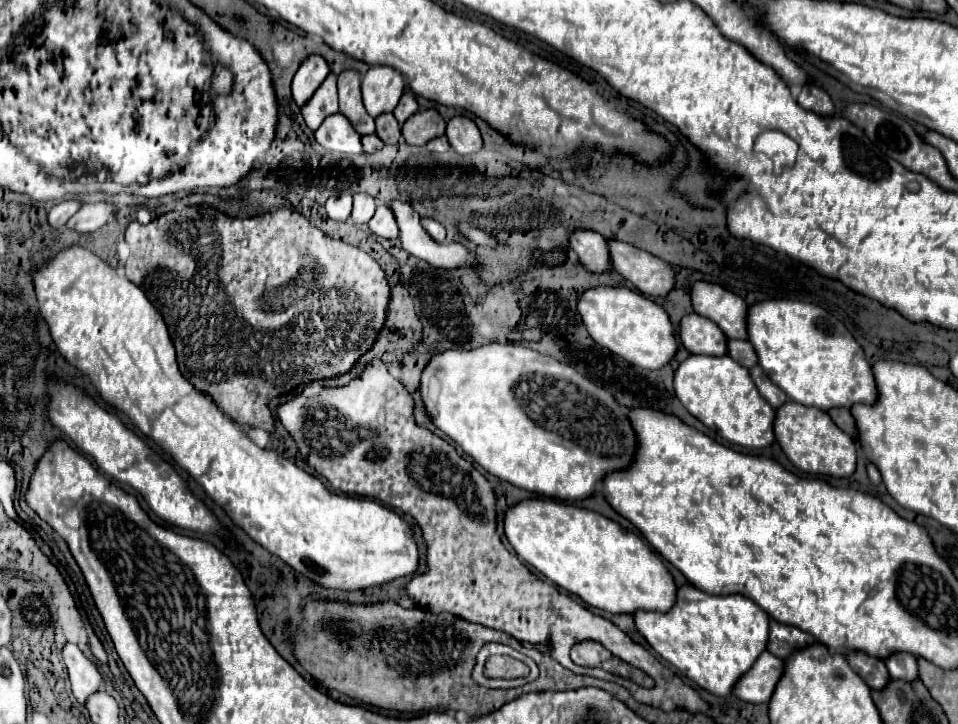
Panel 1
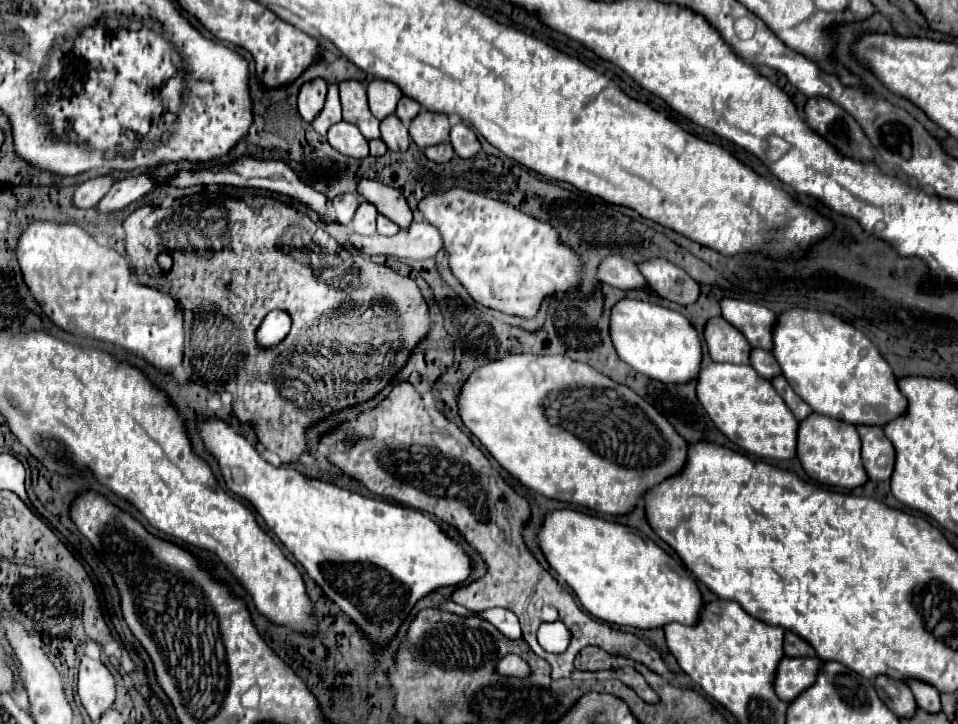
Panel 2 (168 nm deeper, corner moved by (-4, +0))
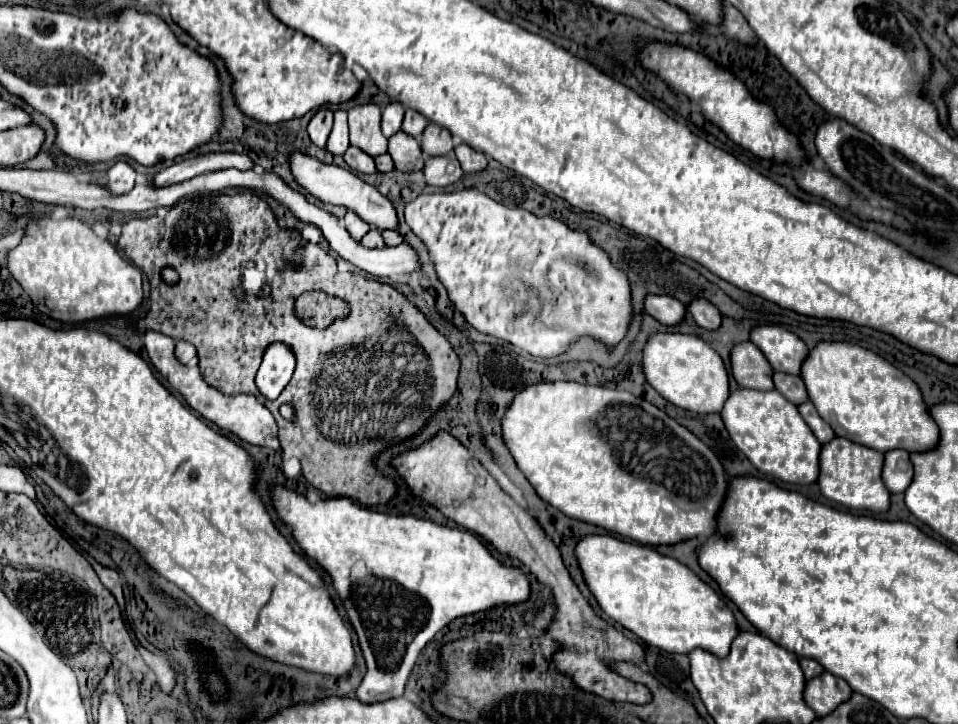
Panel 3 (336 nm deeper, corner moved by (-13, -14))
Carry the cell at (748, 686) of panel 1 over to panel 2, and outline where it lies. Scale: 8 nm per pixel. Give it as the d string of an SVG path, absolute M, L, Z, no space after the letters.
M784 657L776 673L776 693L780 699L792 701L804 689L812 687L820 673L822 659L818 657Z

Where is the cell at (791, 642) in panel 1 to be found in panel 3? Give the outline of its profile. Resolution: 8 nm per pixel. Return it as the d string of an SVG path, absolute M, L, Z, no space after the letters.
M801 657L799 663L801 663L801 669L803 669L803 673L805 673L805 679L813 679L813 677L817 677L817 675L823 673L823 667L821 667L815 659Z

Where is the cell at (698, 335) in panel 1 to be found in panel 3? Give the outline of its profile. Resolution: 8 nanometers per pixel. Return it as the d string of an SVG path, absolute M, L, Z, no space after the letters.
M751 341L739 343L731 349L731 373L741 387L773 389L773 369Z

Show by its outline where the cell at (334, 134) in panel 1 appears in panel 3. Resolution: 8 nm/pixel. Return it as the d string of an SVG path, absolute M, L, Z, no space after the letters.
M349 147L349 149L345 151L343 159L345 159L345 163L347 163L353 171L357 171L357 173L375 173L375 171L377 171L373 157L367 155L365 151L357 149L357 147Z

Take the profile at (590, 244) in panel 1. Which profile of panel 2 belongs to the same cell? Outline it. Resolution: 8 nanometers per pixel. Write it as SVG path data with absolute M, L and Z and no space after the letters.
M610 255L602 261L598 279L618 289L646 289L648 287L638 265L620 255Z

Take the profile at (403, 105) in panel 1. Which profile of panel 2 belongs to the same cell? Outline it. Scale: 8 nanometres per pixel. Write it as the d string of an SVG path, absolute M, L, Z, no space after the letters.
M402 97L400 101L398 101L398 107L396 107L396 117L408 127L410 125L410 121L420 113L420 103L416 103L416 101L412 101L410 97Z

